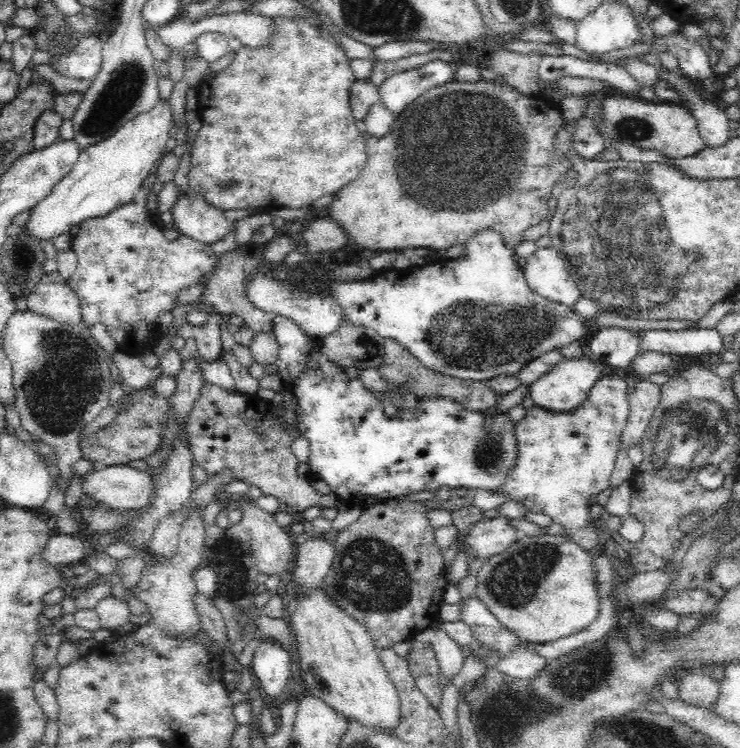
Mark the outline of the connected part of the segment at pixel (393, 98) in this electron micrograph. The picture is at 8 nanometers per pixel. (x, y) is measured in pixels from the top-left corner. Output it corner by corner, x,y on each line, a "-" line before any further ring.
432,60
418,68
394,73
379,85
381,103
392,115
401,115
409,104
430,89
454,79
455,63

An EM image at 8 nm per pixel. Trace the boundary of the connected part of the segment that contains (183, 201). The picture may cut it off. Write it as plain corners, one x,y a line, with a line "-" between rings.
190,188
187,196
179,194
170,212
180,235
203,244
211,245
224,239
232,229
231,222
224,218
220,209
195,196

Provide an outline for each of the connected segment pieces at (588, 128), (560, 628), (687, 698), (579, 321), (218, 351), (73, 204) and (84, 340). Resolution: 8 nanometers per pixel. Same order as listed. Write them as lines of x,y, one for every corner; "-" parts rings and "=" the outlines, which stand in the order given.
590,117
579,118
573,130
573,149
586,160
594,159
604,150
604,137
=
522,535
504,552
490,556
477,574
475,596
508,631
535,644
582,632
598,616
594,554
566,535
=
701,673
684,676
677,687
679,698
686,702
686,705
698,708
713,710
720,695
719,682
710,679
709,676
702,676
=
482,229
467,240
464,254
461,254
461,256
455,259
427,262
424,266
411,267
405,271
394,267
387,270
376,271
372,280
364,280
364,282
342,282
334,280
332,286
329,287
329,291
322,292
322,294
330,295
338,304
341,304
342,311
345,312
346,324
349,324
349,326
372,328
380,337
384,338
384,340
387,338
397,340
431,371
462,380
490,380
490,378
500,376
500,374
517,374
517,372
520,372
531,360
537,359
538,356
545,355
546,352
558,351
562,346
584,338
586,332
588,332
588,328
586,328
586,324
584,324
584,319
580,318
580,316
574,312
574,308
570,308
570,305
558,303
558,301
548,300
546,297
538,295
537,292
534,292
533,289
529,287
523,270
520,270
520,268
516,266
516,262
514,262
516,256
512,256
512,254
515,254
515,250
510,250
509,246
505,244
505,240
502,239
502,235
498,233
497,230
=
223,316
216,318
218,324
202,324
202,326
184,326
182,328
182,334
186,338
192,338
196,340
197,350
200,361
216,362
218,360
224,360
222,351
222,336
220,334
220,320
223,320
=
157,100
149,110
138,113
98,144
86,147
74,168
62,177
52,193
32,208
24,228
28,228
29,234
41,242
53,240
69,234
73,225
79,226
91,217
106,216
124,202
130,202
139,185
156,169
156,161
165,150
172,125
170,104
=
30,310
17,311
8,320
3,336
3,347
13,370
14,405
20,413
20,424
32,436
52,446
60,476
72,480
74,465
81,458
80,434
87,424
96,420
109,405
112,388
109,356
92,338
90,328
84,324
70,326
50,321

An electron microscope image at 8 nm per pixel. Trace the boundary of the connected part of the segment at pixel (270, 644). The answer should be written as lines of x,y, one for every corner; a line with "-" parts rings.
258,640
251,666
258,677
261,692
265,696
280,697
291,677
291,652
276,641

